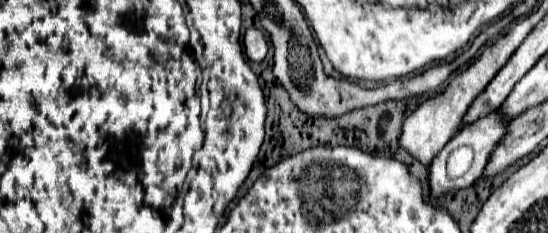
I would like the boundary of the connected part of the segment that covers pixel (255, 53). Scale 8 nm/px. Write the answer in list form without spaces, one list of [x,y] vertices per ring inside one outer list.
[[[249,28],[245,32],[243,46],[245,46],[245,54],[251,62],[261,62],[267,56],[267,50],[269,50],[269,42],[267,42],[265,34],[257,28]]]

